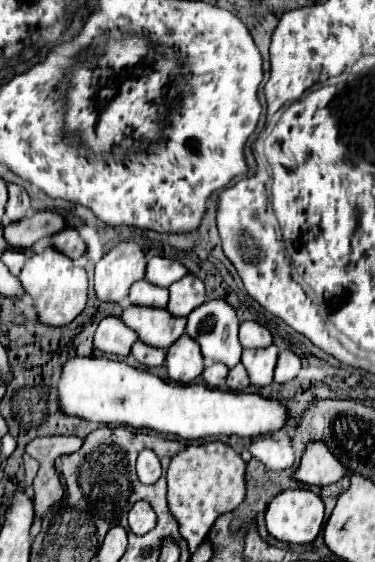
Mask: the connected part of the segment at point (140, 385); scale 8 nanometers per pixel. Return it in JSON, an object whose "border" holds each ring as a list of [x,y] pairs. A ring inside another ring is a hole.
{"border":[[[72,356],[62,366],[56,398],[60,412],[72,418],[108,426],[128,424],[132,428],[148,428],[184,440],[204,440],[214,436],[258,438],[282,430],[290,420],[288,408],[282,400],[208,388],[204,384],[170,384],[156,374],[104,356]]]}

